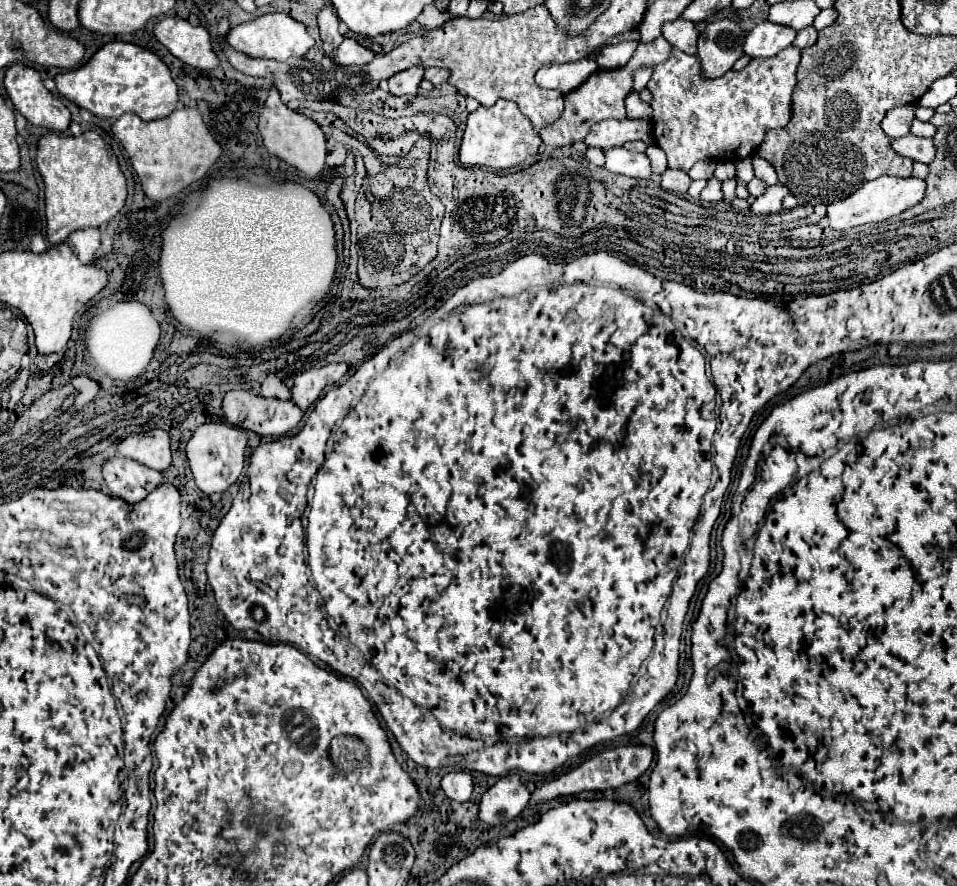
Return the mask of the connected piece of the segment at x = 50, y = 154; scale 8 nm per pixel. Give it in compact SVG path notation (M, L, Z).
M83 132L81 136L45 134L37 148L37 168L45 182L45 214L47 240L61 244L67 236L81 228L101 228L125 206L127 180L119 168L111 146L97 132Z

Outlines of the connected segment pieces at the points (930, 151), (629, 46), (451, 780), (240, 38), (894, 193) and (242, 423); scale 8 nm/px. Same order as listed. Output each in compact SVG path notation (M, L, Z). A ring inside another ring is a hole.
M907 134L903 138L897 138L891 142L893 150L899 152L901 156L907 156L915 162L925 162L929 164L935 158L935 142L933 138L919 138L913 134Z
M623 40L619 44L609 44L609 46L601 48L601 52L597 54L595 60L605 70L607 68L613 70L613 68L619 68L619 66L625 66L627 60L631 58L631 54L635 54L637 46L639 46L637 40Z
M451 772L441 780L441 788L449 800L467 802L473 794L473 778L469 772Z
M285 12L265 14L265 16L251 20L251 22L245 22L241 26L231 28L227 42L235 50L239 50L251 58L271 58L271 60L279 60L279 62L285 62L291 56L305 56L315 44L315 40L307 32L307 28Z
M879 176L877 180L865 182L859 190L855 190L845 200L837 200L827 206L829 224L843 224L843 220L871 220L871 218L891 218L897 216L923 200L927 182L921 178L895 178L895 176Z
M229 390L223 398L223 414L229 424L233 424L241 430L251 430L259 436L285 436L303 418L303 412L291 400L277 400L277 398L267 400L263 396L255 396L247 390Z

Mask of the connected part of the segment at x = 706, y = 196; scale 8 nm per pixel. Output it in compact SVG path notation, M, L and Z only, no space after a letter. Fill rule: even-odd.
M717 178L707 180L707 186L701 192L701 200L703 202L723 202L723 190L721 190L723 182Z

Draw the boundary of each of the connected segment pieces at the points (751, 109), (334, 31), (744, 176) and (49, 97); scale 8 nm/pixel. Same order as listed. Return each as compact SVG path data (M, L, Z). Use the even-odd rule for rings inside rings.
M795 46L785 48L773 58L755 58L743 70L729 70L719 78L703 78L703 70L695 56L687 56L681 50L671 50L671 58L653 68L653 76L647 82L653 94L653 136L655 144L667 154L669 168L689 172L697 160L735 158L741 146L753 152L761 146L765 132L771 128L783 128L791 120L791 94L797 86L799 50Z
M329 6L319 12L319 30L325 42L325 54L331 54L331 50L335 50L335 46L343 42L343 36L339 34L339 18Z
M743 158L737 160L737 180L739 182L749 182L755 178L755 170L753 170L753 162L751 158Z
M13 64L5 72L5 88L15 104L15 110L31 124L45 126L55 132L65 132L69 128L69 108L45 88L41 74L35 68Z

